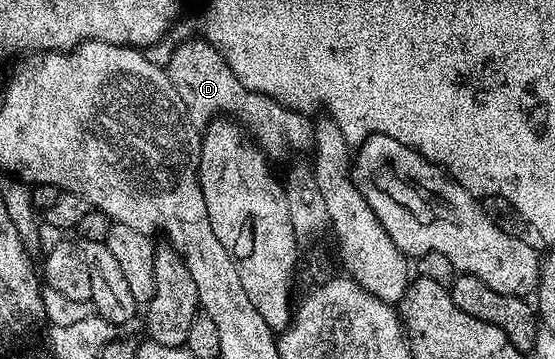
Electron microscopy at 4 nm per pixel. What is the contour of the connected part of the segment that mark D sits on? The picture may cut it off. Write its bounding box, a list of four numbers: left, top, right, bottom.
[166,38,316,158]

